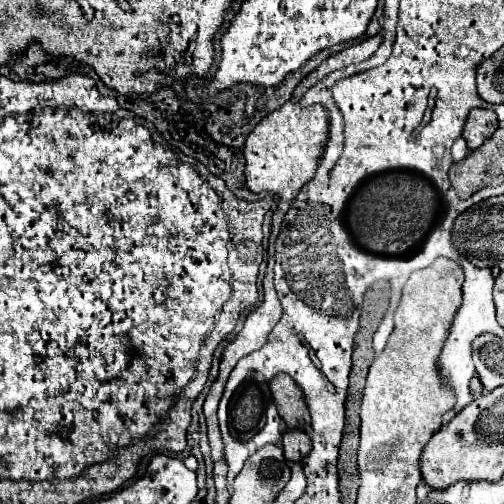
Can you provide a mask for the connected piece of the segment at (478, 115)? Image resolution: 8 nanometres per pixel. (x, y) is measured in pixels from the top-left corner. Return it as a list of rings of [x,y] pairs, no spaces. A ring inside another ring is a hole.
[[[472,109],[472,113],[466,119],[462,137],[468,145],[468,149],[478,149],[494,131],[498,129],[496,113],[490,109]]]

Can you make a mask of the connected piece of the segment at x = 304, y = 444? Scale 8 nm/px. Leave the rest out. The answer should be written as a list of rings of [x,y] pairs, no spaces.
[[[286,429],[282,433],[282,449],[284,449],[284,457],[288,461],[300,463],[300,459],[304,455],[308,455],[308,451],[312,449],[310,437],[300,429]]]

